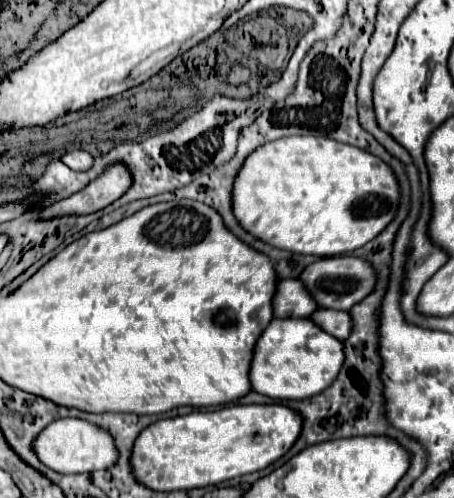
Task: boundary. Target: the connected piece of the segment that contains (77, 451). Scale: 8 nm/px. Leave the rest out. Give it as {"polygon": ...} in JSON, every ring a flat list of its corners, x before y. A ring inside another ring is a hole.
{"polygon":[[78,418,54,420,38,434,38,438,34,440,34,450,48,468,60,474,90,474,96,470,108,470,116,466,120,456,114,444,114,436,108,430]]}

